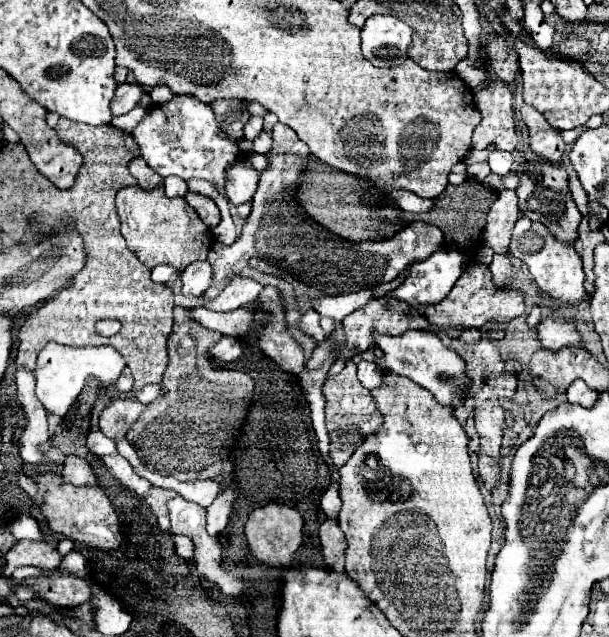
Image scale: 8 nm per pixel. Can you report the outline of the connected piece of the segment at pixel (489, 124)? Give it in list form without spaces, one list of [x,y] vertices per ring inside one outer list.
[[[490,74],[490,84],[486,88],[480,88],[476,92],[474,100],[482,112],[482,122],[473,132],[472,147],[484,150],[489,145],[494,144],[500,150],[514,150],[518,144],[518,138],[516,138],[516,128],[514,128],[514,98],[512,98],[508,86]]]

